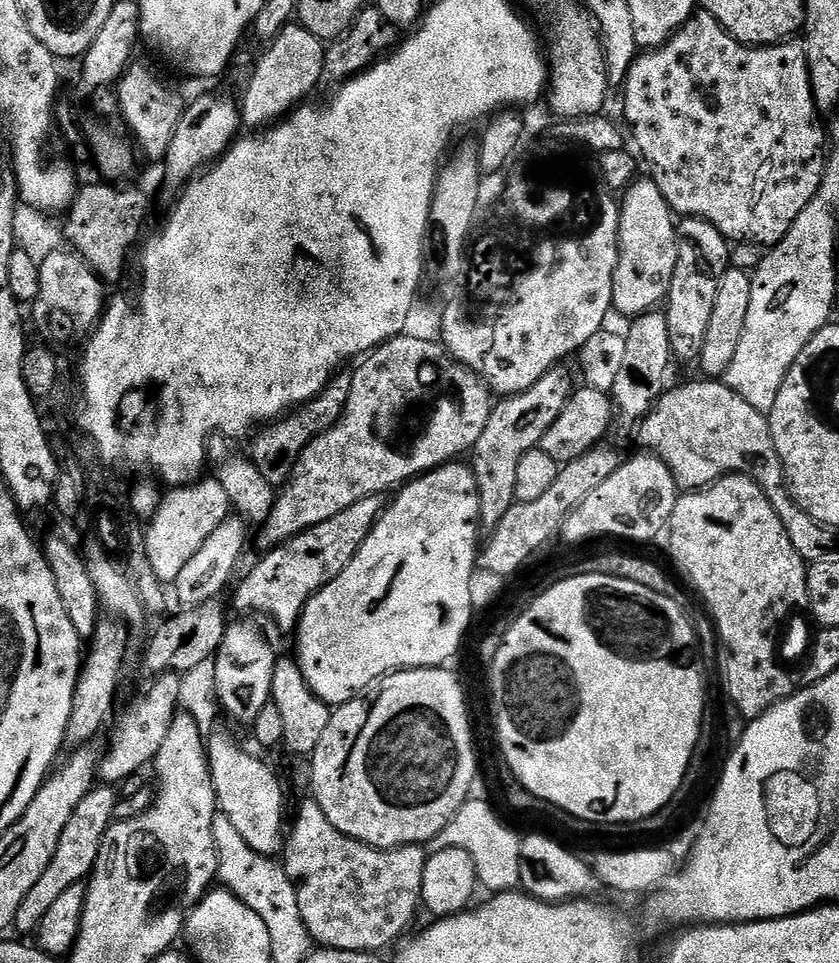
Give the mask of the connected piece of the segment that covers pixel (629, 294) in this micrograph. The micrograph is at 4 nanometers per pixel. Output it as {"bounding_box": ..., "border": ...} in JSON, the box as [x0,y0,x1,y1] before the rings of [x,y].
{"bounding_box":[612,178,678,318],"border":[[[640,178],[632,183],[619,205],[620,253],[612,275],[612,306],[617,313],[620,311],[627,318],[635,318],[659,309],[668,298],[678,261],[678,224],[671,206],[662,198],[662,190],[658,190],[650,178]]]}

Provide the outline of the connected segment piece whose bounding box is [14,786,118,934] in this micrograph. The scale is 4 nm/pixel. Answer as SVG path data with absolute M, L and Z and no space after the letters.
M96 786L74 806L74 814L66 821L66 830L62 830L62 838L58 838L58 850L54 850L54 858L50 858L50 866L38 882L34 882L30 894L22 898L22 906L18 906L18 914L14 925L15 931L35 933L36 927L42 922L55 902L70 886L84 884L91 877L92 868L100 853L104 835L108 833L114 820L114 806L118 799L117 789L112 786Z

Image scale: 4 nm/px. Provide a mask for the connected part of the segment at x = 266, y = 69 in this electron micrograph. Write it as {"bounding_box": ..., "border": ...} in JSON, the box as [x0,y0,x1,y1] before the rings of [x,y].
{"bounding_box":[242,22,325,130],"border":[[[293,22],[274,38],[264,52],[264,57],[256,64],[252,77],[248,80],[248,89],[242,100],[242,120],[249,129],[258,130],[271,122],[283,118],[315,90],[322,81],[324,69],[325,41],[314,38],[310,30]]]}

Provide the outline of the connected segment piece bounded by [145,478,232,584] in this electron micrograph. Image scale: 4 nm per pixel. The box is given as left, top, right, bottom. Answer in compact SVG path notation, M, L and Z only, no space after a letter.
M202 478L193 484L169 489L168 492L163 495L158 511L145 529L146 554L163 584L175 583L182 567L190 562L206 538L224 520L229 519L232 512L226 490L214 478Z

